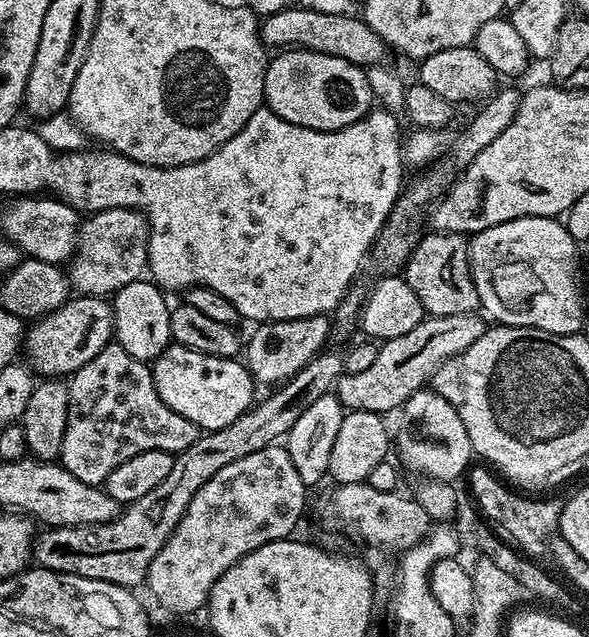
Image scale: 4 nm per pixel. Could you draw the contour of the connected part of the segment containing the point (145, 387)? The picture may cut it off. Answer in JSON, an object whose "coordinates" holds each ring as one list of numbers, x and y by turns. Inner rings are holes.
{"coordinates":[[116,341,100,349,88,365,69,376,68,382,68,421,60,462,72,477,80,477,88,485,102,487,112,469,124,465,136,453,177,453,188,449,199,437,196,424,160,401,153,370,124,353]]}

